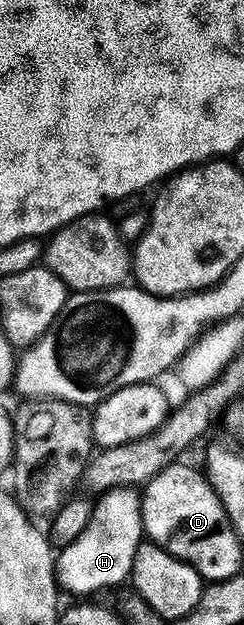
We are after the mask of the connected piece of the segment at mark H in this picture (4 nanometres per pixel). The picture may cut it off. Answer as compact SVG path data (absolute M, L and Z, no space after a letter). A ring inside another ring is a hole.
M127 489L122 493L107 493L86 530L57 555L57 582L64 592L79 597L91 597L94 591L119 587L130 580L137 549L145 541L143 530L143 500L140 492Z

